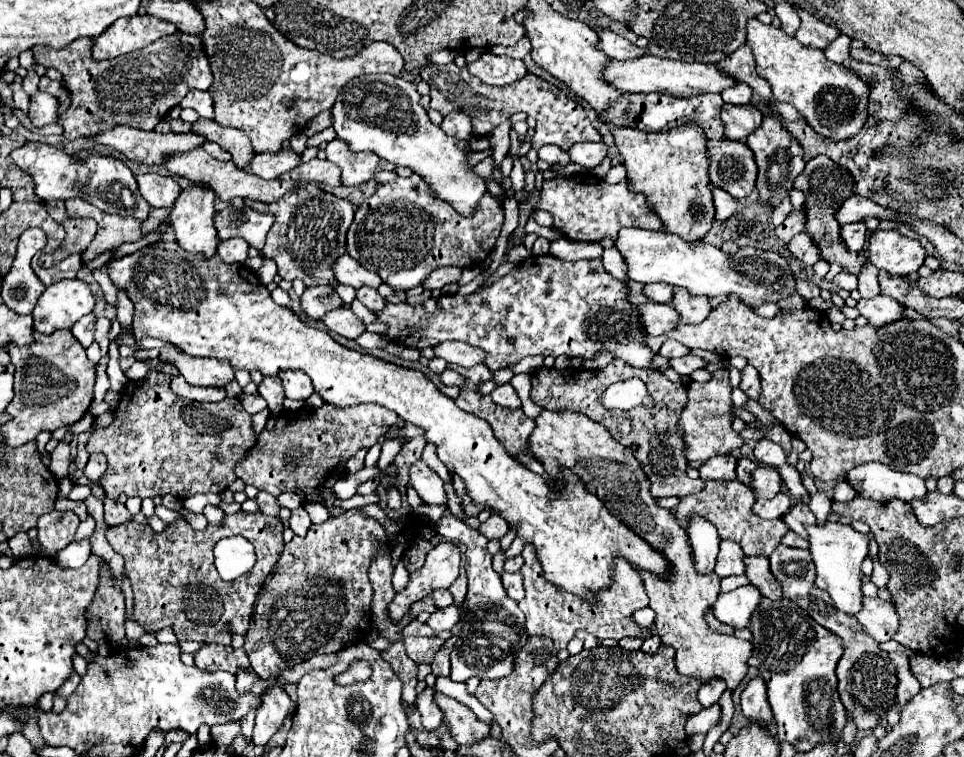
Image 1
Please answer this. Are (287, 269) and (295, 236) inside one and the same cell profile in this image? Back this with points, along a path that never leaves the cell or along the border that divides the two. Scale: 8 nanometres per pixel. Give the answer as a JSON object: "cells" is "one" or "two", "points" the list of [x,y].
{"cells":"one","points":[[299,255]]}

